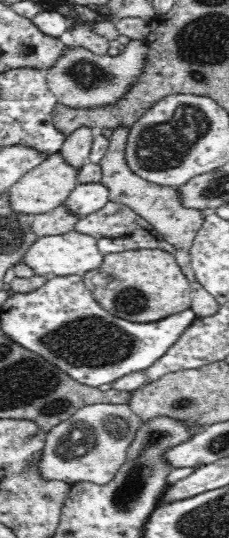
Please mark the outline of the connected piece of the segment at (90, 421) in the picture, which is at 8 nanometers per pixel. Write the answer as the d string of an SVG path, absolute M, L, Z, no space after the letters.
M94 404L81 407L70 419L63 421L48 431L45 441L45 448L39 461L41 475L45 479L58 479L66 483L74 484L80 481L92 483L108 483L114 473L122 467L126 461L126 451L138 427L142 421L129 405Z

